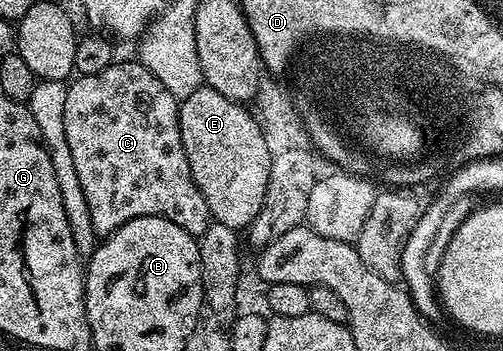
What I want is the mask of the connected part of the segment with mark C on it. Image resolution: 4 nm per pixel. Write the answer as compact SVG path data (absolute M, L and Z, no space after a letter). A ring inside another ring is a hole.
M117 60L114 61L113 65L103 68L103 72L74 77L66 85L65 91L67 92L67 104L63 107L63 127L66 133L67 145L71 150L71 157L75 162L75 176L79 176L79 188L83 188L83 196L87 200L87 212L91 212L91 224L94 233L98 236L108 236L115 233L123 224L127 224L127 220L142 218L143 216L166 218L175 224L179 224L179 228L183 228L188 234L194 236L200 236L203 232L207 232L211 221L207 200L203 200L203 196L191 176L191 168L187 164L187 152L183 152L181 129L177 119L179 102L178 99L173 97L173 93L169 91L168 86L159 84L159 80L155 80L153 73L142 66L140 61L121 62L121 60Z

